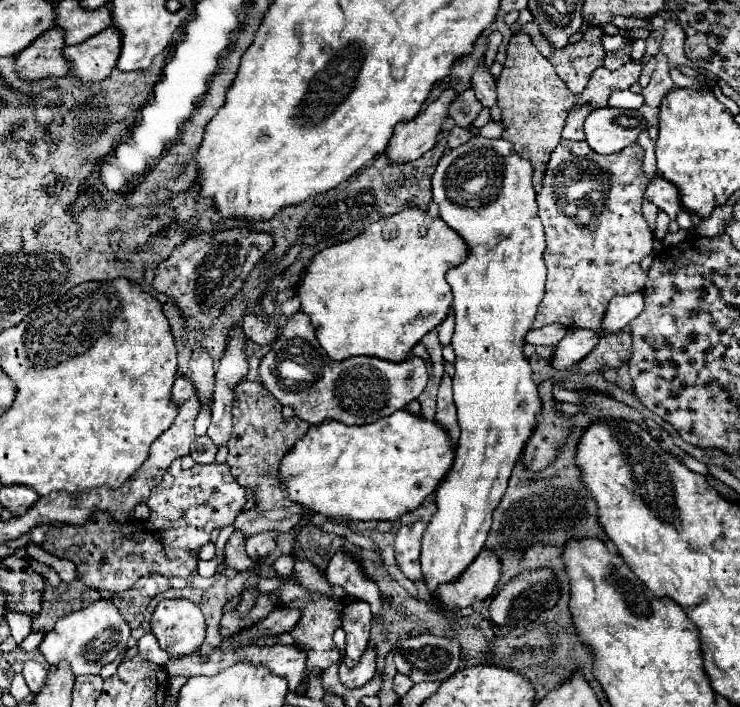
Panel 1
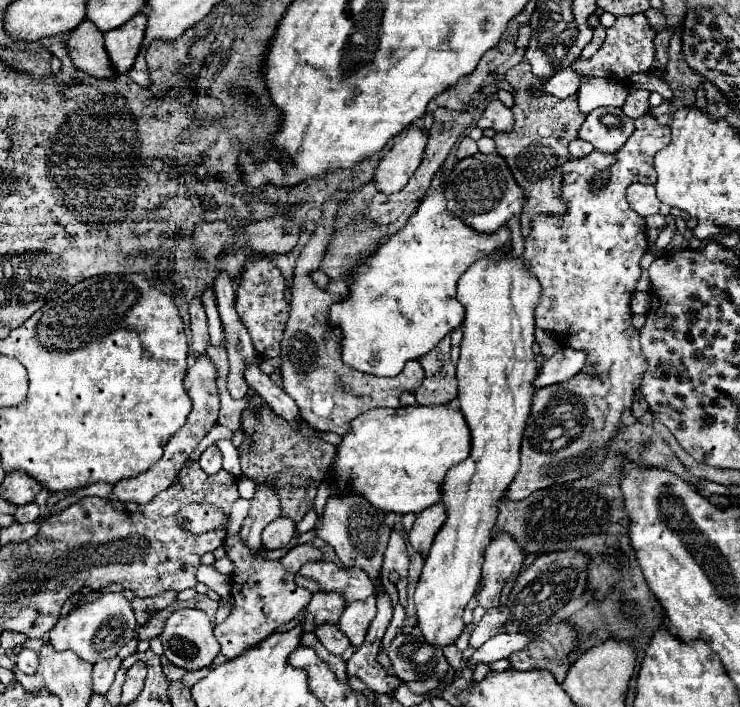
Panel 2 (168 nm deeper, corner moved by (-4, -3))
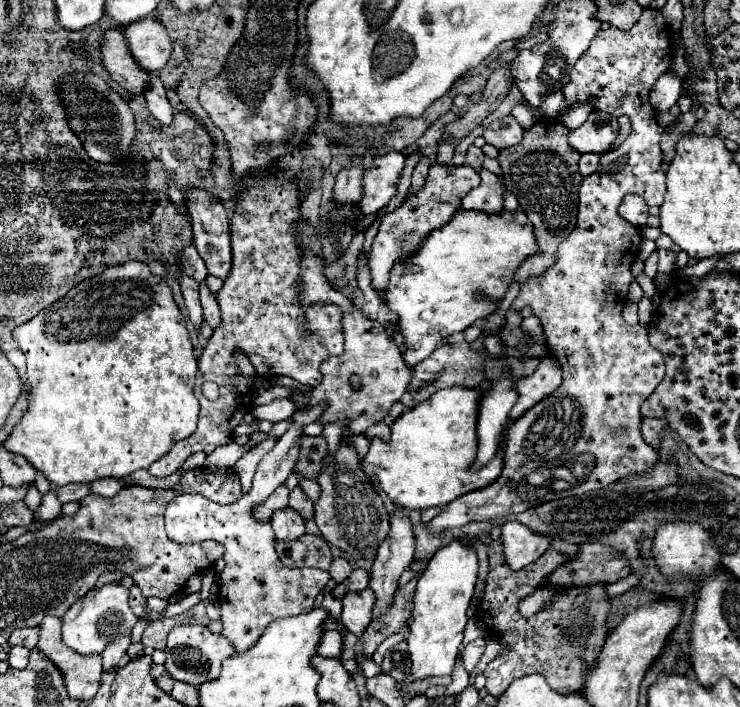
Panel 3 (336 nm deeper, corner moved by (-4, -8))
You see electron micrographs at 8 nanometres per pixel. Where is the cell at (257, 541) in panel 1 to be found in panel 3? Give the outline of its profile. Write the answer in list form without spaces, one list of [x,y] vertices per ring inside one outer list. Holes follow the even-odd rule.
[[[282,508],[274,512],[272,528],[278,540],[296,540],[304,534],[304,518],[292,508]]]

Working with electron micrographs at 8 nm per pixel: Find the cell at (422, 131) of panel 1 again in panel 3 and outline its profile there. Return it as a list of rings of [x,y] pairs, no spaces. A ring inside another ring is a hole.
[[[392,150],[380,158],[374,158],[372,164],[364,170],[364,176],[362,176],[364,190],[362,190],[360,202],[356,204],[356,210],[362,216],[374,214],[384,206],[388,206],[390,198],[396,194],[404,160],[406,158],[400,152]]]

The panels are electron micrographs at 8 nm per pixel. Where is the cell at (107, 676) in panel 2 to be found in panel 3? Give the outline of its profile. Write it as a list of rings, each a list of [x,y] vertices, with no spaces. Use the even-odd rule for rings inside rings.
[[[130,632],[120,634],[112,644],[108,644],[108,648],[104,648],[104,652],[102,652],[102,656],[104,656],[104,670],[116,668],[118,660],[126,654],[130,644],[132,644],[132,634]]]

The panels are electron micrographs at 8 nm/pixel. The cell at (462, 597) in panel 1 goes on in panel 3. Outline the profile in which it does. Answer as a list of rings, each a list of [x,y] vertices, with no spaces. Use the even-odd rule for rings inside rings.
[[[508,520],[502,524],[502,544],[506,564],[514,570],[522,570],[546,552],[546,548],[550,546],[550,538],[526,528],[516,520]]]

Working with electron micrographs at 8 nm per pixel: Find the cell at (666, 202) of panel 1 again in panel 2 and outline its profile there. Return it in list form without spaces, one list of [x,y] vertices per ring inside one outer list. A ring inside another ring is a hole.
[[[636,183],[632,187],[628,187],[626,193],[628,203],[632,205],[634,211],[638,211],[642,217],[648,217],[652,213],[658,213],[660,201],[656,195],[656,187],[648,185],[648,183]]]

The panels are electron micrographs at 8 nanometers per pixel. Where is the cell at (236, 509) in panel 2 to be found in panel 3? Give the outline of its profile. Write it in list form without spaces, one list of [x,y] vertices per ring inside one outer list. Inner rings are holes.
[[[268,436],[266,440],[262,440],[260,444],[258,444],[250,452],[247,452],[235,464],[233,470],[240,478],[243,494],[250,490],[256,467],[264,455],[273,448],[274,444],[276,444],[276,440],[278,440],[276,436]]]

